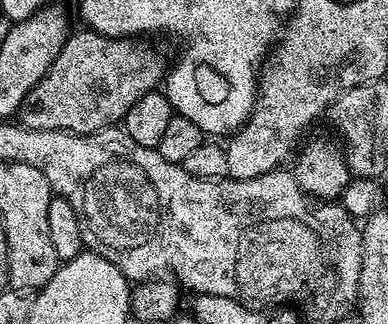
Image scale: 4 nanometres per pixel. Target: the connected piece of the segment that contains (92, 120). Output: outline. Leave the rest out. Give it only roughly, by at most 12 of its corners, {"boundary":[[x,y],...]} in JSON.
{"boundary":[[71,32],[16,117],[99,133],[163,84],[141,40]]}

